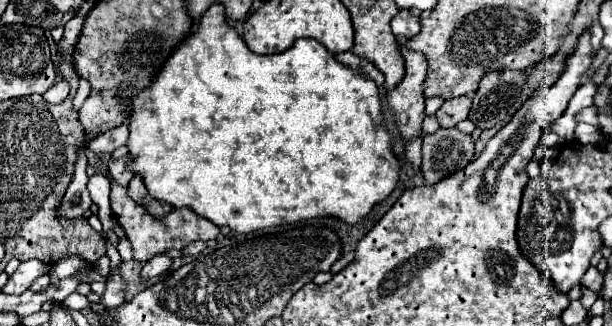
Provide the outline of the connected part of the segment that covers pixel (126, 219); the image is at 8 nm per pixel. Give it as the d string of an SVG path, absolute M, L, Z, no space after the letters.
M114 181L110 185L112 185L112 195L110 195L112 197L110 199L112 217L124 229L128 241L132 243L132 261L148 261L154 255L166 253L170 249L184 249L192 241L210 241L210 239L216 239L216 235L220 233L220 229L214 223L210 223L208 219L196 215L192 209L186 209L186 207L172 209L168 213L168 217L154 219L152 215L148 215L148 211L140 203L136 203L136 201L132 201L128 197L128 189L126 187L116 185Z

